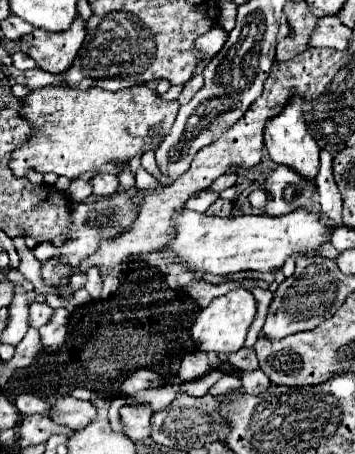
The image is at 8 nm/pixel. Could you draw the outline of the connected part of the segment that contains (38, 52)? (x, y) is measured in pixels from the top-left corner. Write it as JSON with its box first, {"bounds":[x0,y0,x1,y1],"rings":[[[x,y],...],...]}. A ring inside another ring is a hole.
{"bounds":[20,16,86,74],"rings":[[[80,16],[74,18],[72,26],[64,32],[44,32],[34,28],[30,34],[20,38],[22,52],[38,62],[38,68],[50,74],[62,74],[74,62],[86,36],[86,26]]]}

